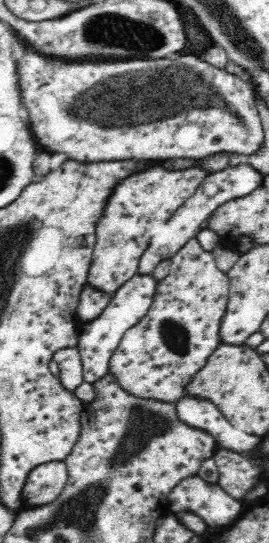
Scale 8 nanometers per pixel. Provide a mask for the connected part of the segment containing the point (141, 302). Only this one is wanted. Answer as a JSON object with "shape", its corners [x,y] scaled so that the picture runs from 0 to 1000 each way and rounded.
{"shape":[[[509,503],[413,541],[401,564],[357,586],[290,593],[275,639],[294,648],[312,702],[346,705],[405,683],[413,656],[431,648],[457,615],[543,578],[580,527],[584,519],[561,506]]]}

